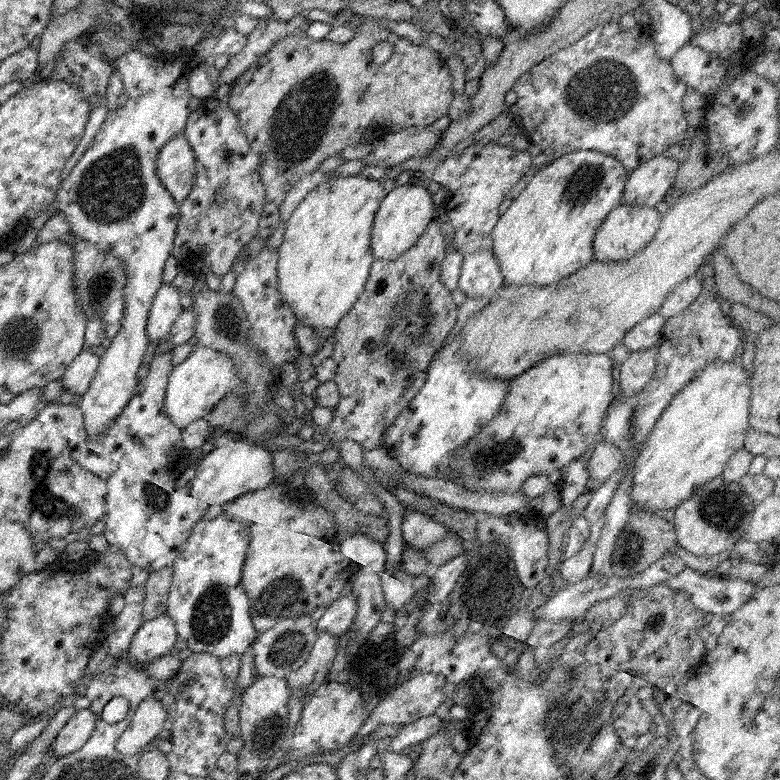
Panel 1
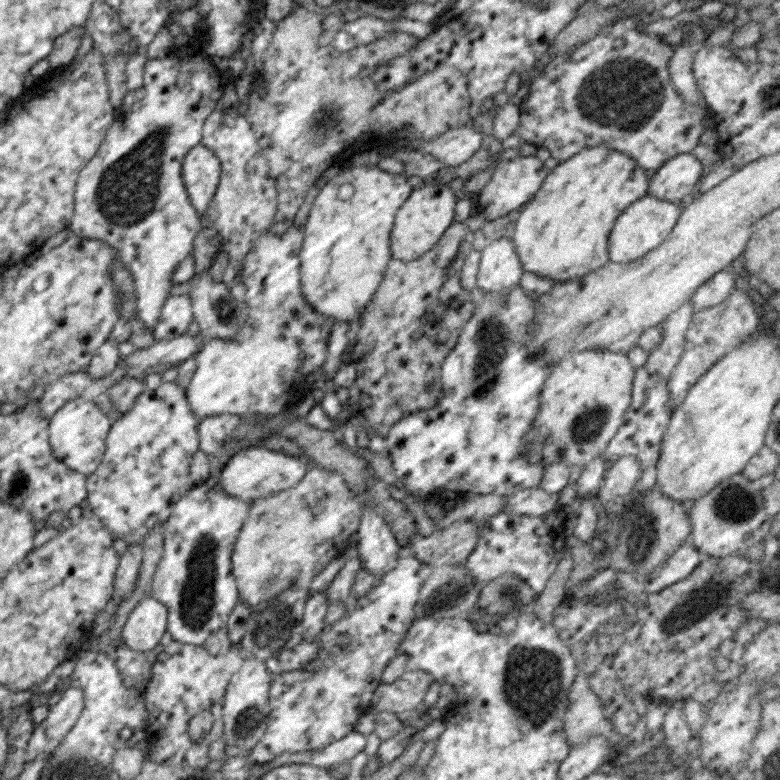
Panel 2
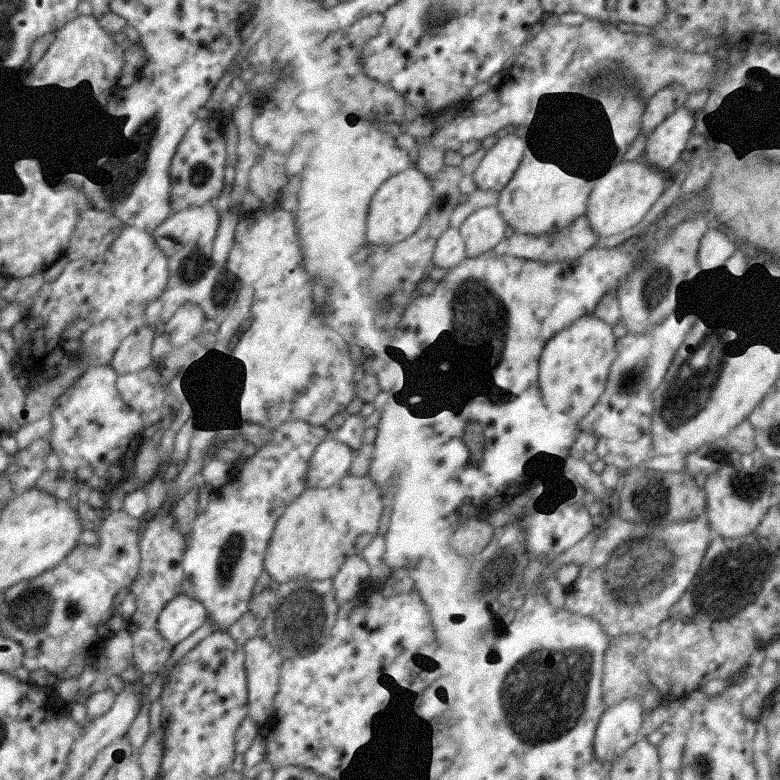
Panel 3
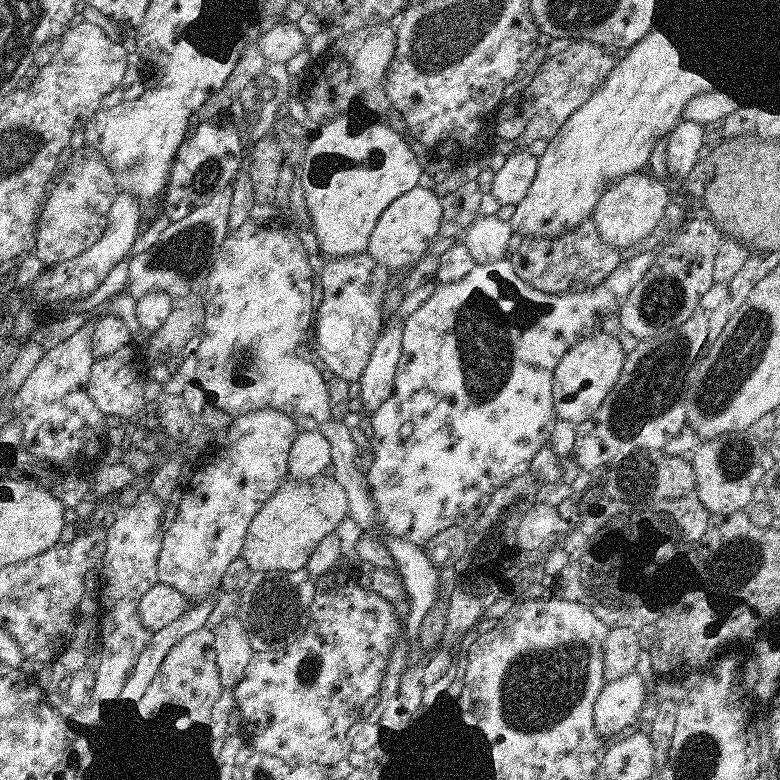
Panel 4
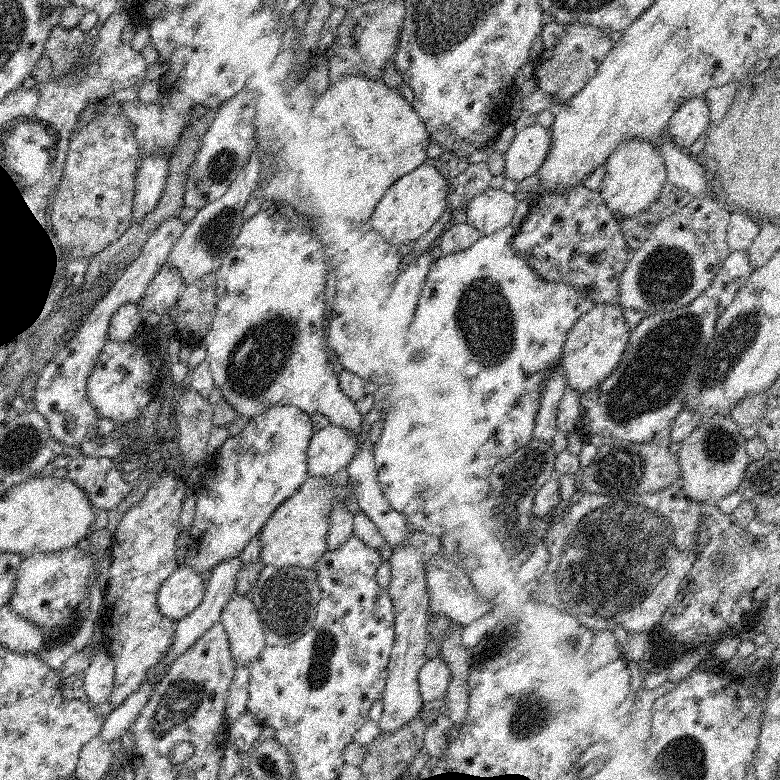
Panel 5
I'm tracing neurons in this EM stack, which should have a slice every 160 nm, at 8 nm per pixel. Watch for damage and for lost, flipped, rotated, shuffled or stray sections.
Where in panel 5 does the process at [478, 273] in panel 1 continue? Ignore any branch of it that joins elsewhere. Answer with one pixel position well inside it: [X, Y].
[492, 211]

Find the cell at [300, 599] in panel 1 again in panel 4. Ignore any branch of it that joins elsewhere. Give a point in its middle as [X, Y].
[283, 535]

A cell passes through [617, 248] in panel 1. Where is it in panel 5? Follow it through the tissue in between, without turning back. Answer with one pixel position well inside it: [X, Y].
[635, 175]

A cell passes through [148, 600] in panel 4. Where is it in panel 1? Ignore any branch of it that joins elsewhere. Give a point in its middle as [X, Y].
[155, 638]

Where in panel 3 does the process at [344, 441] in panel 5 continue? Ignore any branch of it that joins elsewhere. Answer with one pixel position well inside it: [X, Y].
[330, 462]

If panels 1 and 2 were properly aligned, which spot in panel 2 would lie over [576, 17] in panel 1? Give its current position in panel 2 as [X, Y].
[593, 24]

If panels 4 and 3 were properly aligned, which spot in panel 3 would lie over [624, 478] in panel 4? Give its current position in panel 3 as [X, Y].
[630, 487]

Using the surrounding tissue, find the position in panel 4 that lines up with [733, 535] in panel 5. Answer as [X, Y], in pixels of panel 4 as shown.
[747, 534]

